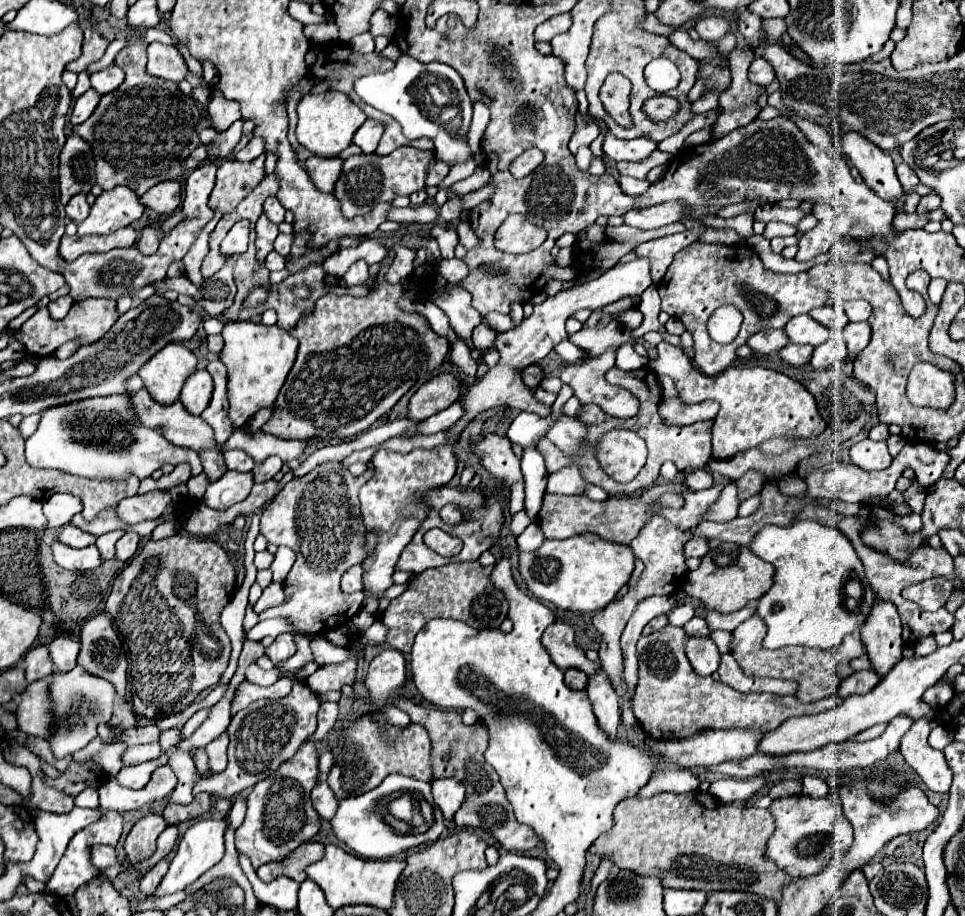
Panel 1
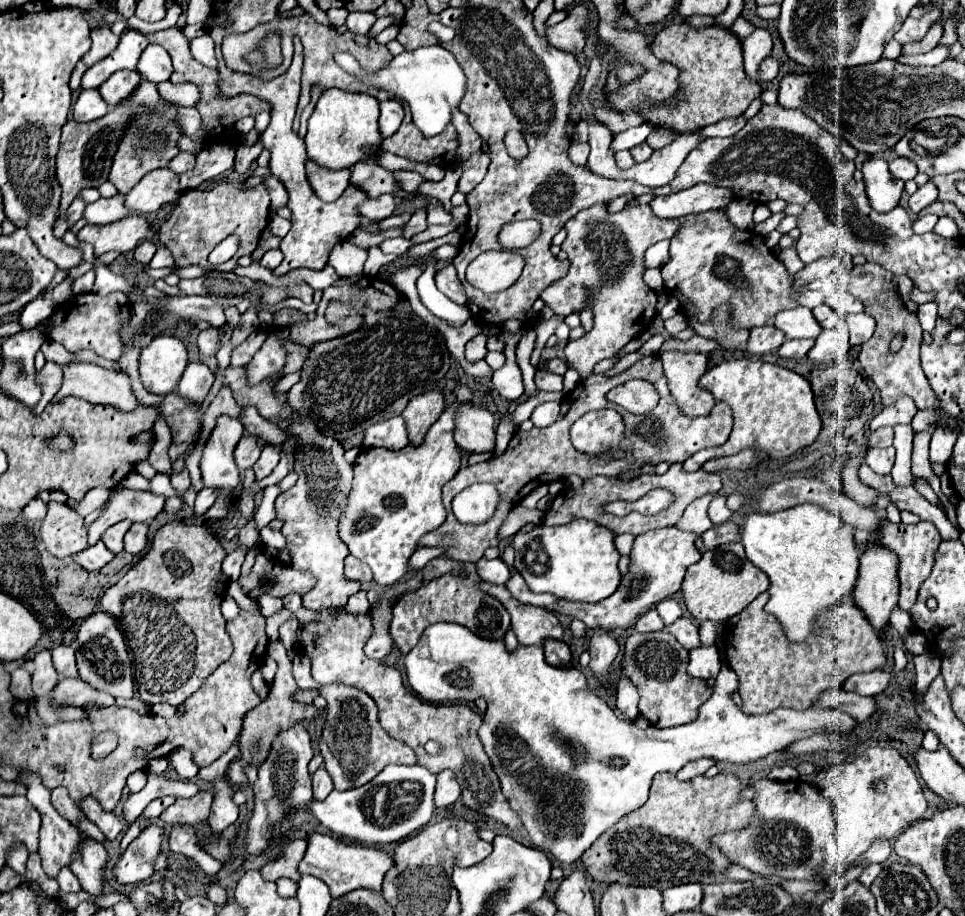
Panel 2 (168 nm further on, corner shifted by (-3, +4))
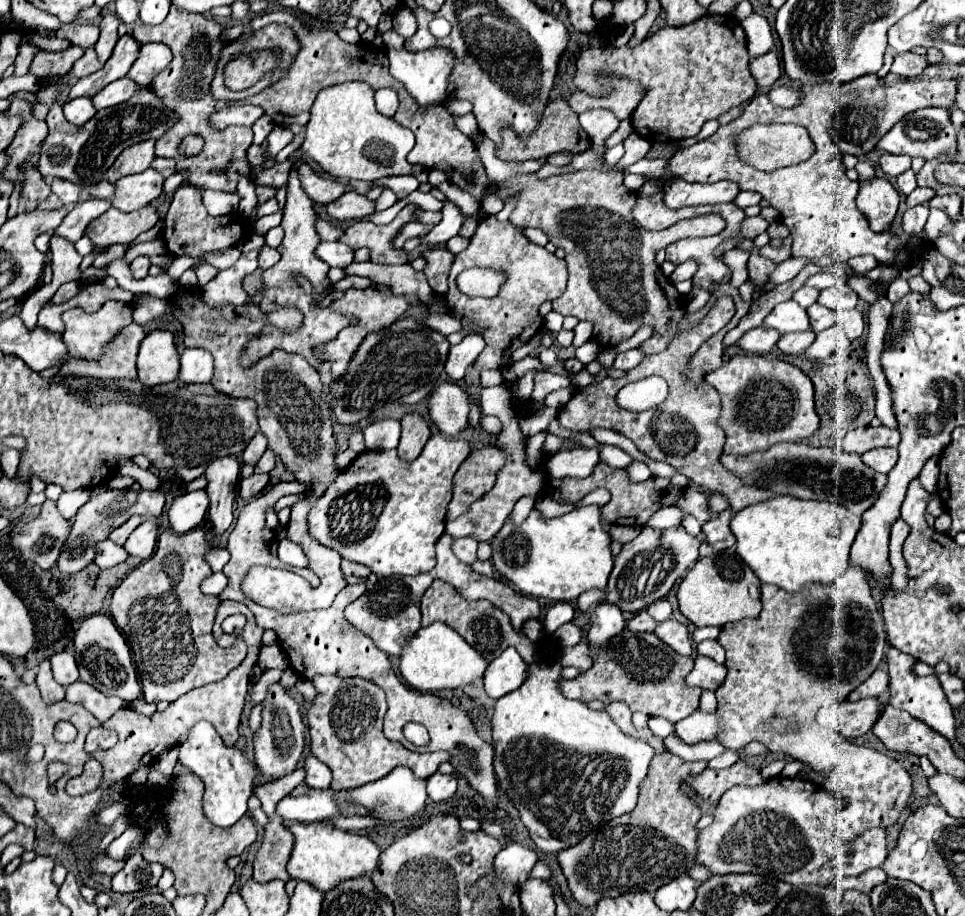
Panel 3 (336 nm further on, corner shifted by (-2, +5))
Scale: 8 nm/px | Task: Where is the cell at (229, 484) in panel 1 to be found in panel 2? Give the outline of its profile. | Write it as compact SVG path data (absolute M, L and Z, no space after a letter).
M203 488L199 494L197 494L197 500L195 500L195 508L193 508L193 516L203 516L207 512L209 506L213 506L217 498L217 490L213 488Z

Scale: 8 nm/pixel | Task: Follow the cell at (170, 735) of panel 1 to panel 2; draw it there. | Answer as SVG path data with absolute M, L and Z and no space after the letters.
M229 594L225 596L221 610L223 610L223 616L225 616L227 620L233 620L233 618L239 614L239 606L237 606L237 602L235 602L235 600L233 600Z

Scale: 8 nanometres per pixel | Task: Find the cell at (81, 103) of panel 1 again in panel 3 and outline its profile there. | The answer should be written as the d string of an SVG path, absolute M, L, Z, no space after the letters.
M76 97L76 99L72 99L72 103L70 101L64 103L64 117L78 127L88 123L94 115L96 115L96 109L94 109L90 97Z

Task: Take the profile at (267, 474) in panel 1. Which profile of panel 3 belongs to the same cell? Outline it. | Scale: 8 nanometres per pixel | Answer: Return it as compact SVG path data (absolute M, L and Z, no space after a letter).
M266 449L264 451L264 455L260 457L260 461L256 463L256 473L270 473L272 469L274 469L274 459L276 459L276 455L270 451L270 449Z

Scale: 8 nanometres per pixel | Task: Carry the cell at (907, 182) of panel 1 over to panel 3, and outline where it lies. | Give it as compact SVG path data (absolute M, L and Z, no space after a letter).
M884 153L880 157L880 167L886 175L890 177L898 177L900 173L910 169L910 159L906 155L892 155L892 153Z

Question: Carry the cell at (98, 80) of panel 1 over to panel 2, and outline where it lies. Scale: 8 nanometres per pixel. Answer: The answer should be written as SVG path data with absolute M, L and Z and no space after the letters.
M121 70L109 76L109 80L101 84L99 92L101 92L101 98L105 98L109 106L119 106L137 90L139 82L141 82L141 76L137 70Z

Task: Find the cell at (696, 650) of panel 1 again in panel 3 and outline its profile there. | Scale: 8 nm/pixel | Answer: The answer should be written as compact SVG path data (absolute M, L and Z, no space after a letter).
M696 655L694 659L694 669L688 673L686 683L692 687L700 687L700 689L710 689L716 691L718 685L724 681L726 677L726 667L714 663L710 657L706 655Z

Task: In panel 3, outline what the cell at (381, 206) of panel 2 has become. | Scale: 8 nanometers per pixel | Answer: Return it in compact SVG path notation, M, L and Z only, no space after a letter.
M346 191L336 201L328 203L326 211L332 219L338 219L338 221L364 219L376 211L376 201L370 201L364 195L358 195L354 191Z

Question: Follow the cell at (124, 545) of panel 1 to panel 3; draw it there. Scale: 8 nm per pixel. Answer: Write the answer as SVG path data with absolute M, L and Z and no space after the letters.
M146 519L132 531L128 541L124 543L124 549L128 551L128 555L144 561L154 553L156 539L158 539L158 525L154 519Z

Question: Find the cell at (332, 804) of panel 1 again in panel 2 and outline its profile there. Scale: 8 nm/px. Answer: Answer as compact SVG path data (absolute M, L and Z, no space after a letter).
M321 766L321 768L313 774L313 796L315 796L317 800L325 800L331 790L333 790L333 780L331 780L329 772Z

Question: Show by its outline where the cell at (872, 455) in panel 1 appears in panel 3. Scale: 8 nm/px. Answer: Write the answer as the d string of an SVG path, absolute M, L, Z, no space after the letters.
M872 449L862 455L862 461L878 473L890 473L898 461L898 449Z

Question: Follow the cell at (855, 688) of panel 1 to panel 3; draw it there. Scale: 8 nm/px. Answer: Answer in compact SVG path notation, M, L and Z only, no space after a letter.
M876 669L864 683L860 683L848 695L848 699L850 701L860 701L860 699L866 699L866 697L884 697L884 693L888 691L888 683L890 683L888 673L884 669Z

